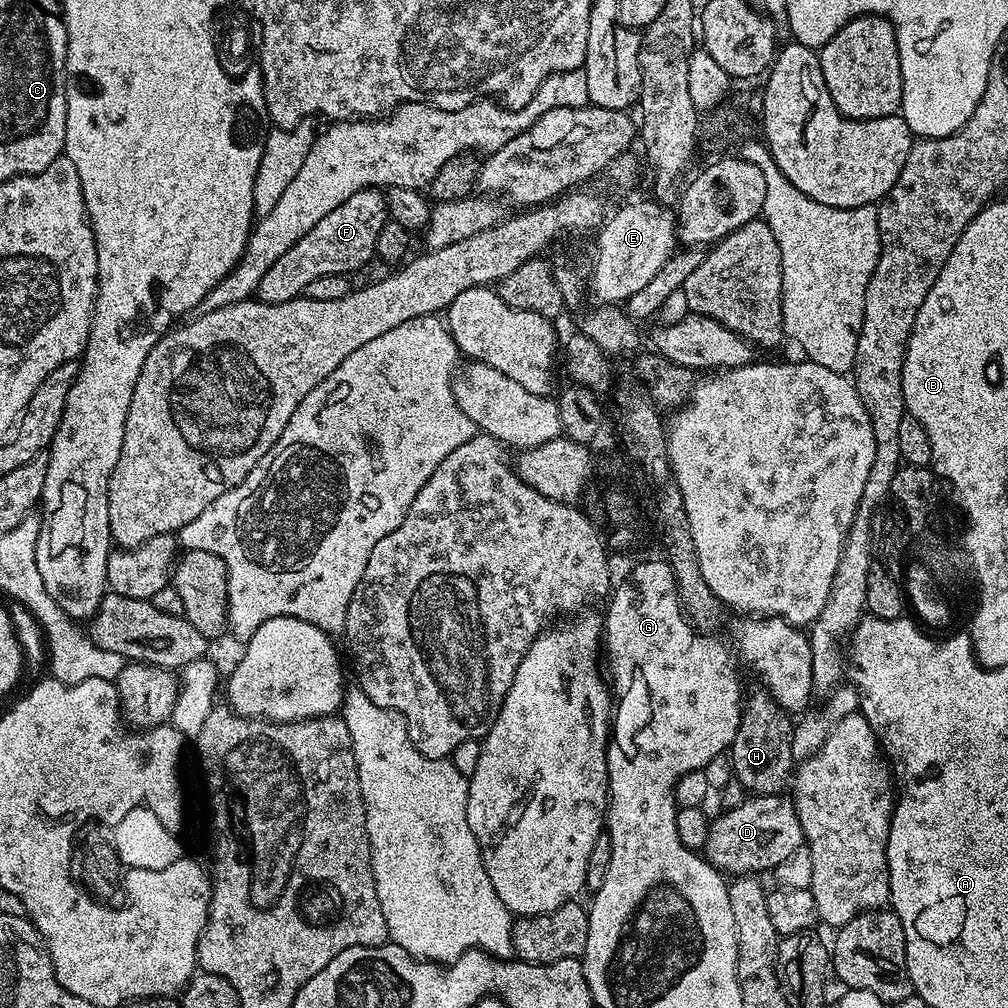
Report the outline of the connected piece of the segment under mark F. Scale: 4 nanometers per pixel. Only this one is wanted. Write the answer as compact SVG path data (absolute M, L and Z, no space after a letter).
M364 188L358 194L350 194L342 206L330 210L315 226L302 234L270 270L266 270L262 282L258 282L256 296L267 304L290 302L297 299L322 274L353 274L368 259L376 256L376 239L382 226L389 220L388 202L385 193L378 188Z

